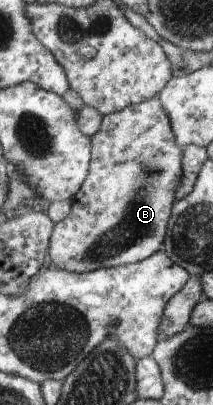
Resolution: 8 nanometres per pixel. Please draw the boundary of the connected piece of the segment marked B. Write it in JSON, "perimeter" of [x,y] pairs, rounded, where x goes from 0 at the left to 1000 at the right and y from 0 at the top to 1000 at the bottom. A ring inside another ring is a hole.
{"perimeter":[[[746,240],[484,286],[474,319],[437,336],[418,437],[338,491],[329,533],[263,551],[225,617],[225,649],[291,667],[394,677],[667,647],[761,617],[826,504],[826,464],[854,435],[854,378],[859,363],[826,351],[798,289]]]}

